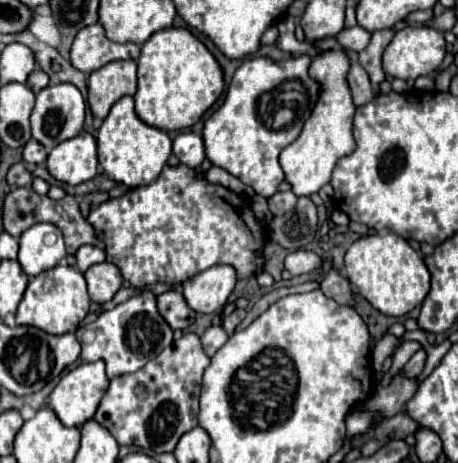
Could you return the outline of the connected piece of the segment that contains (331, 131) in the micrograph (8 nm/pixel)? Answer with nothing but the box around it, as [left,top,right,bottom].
[280,49,356,197]

